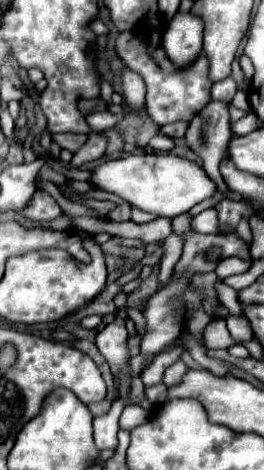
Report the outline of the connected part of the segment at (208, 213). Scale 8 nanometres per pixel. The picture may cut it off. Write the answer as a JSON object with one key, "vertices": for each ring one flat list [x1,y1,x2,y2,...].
{"vertices":[[207,208,201,214,197,214,193,218,193,230,205,232,205,234,221,234,219,220,217,220,217,212,213,208]]}

